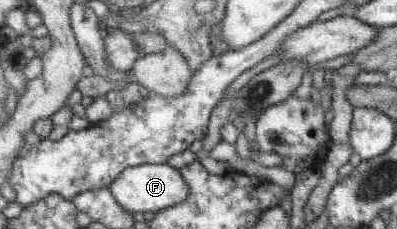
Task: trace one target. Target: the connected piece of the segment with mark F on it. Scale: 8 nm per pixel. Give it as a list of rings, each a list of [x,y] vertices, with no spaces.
[[[144,164],[128,167],[109,186],[109,191],[115,196],[116,202],[128,213],[155,213],[170,208],[186,199],[188,187],[179,172],[168,164]]]

